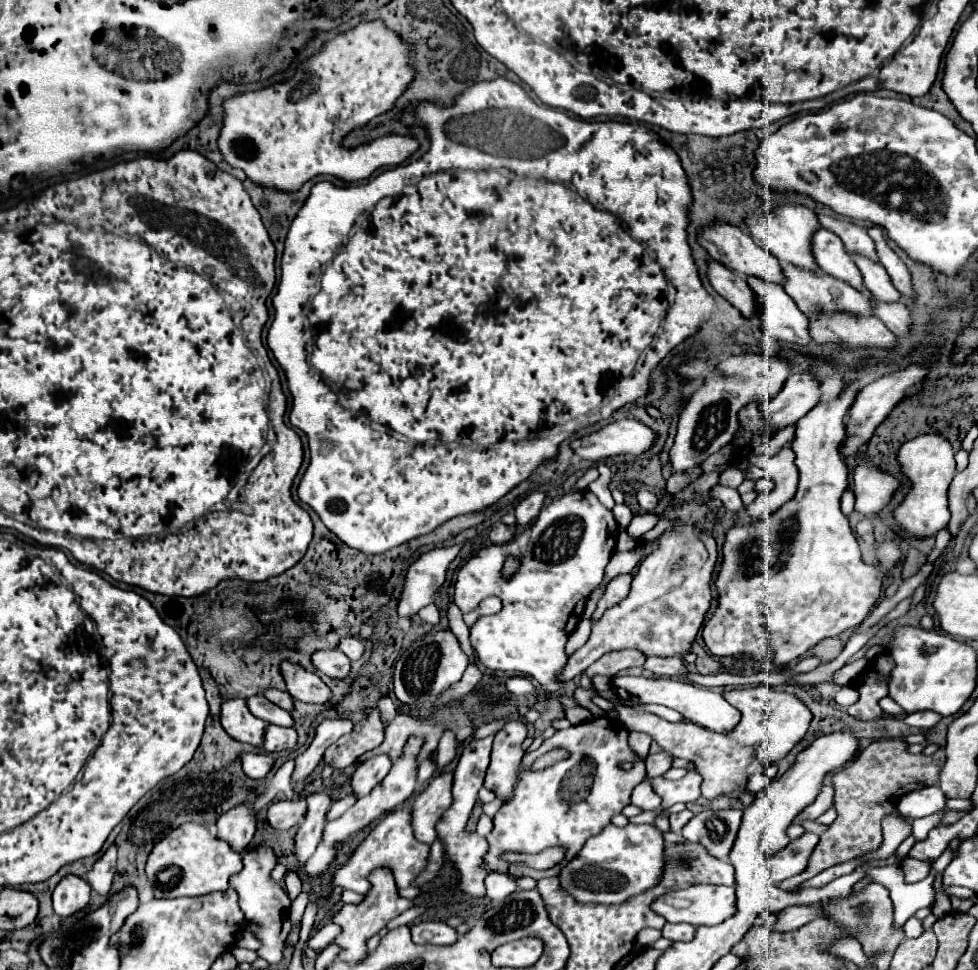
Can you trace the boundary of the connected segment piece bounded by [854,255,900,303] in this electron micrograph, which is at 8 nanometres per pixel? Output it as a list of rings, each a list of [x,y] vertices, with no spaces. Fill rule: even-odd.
[[[854,255],[854,263],[856,263],[856,267],[862,273],[866,289],[874,295],[876,301],[892,303],[892,301],[900,299],[900,293],[894,289],[892,281],[890,281],[890,277],[886,273],[886,269],[880,263],[868,261],[866,257],[860,257],[860,255]]]

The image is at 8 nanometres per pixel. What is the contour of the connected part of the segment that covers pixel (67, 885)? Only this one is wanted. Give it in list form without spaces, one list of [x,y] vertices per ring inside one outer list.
[[[66,875],[54,889],[54,911],[60,917],[68,917],[82,909],[90,901],[90,885],[78,875]]]

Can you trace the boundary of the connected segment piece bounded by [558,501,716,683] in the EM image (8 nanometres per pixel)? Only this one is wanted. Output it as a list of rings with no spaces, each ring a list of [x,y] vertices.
[[[670,501],[664,517],[678,519],[678,523],[674,523],[672,527],[674,533],[662,537],[658,549],[640,563],[628,597],[610,607],[604,617],[592,625],[588,643],[568,659],[564,669],[558,673],[558,681],[566,683],[574,679],[604,653],[614,649],[638,649],[646,657],[680,657],[690,651],[690,645],[704,623],[706,611],[710,609],[712,601],[710,581],[716,563],[716,545],[706,545],[708,537],[704,537],[700,529],[708,513],[708,509],[702,507],[700,501],[682,507],[678,513],[672,511],[672,505],[674,501]]]

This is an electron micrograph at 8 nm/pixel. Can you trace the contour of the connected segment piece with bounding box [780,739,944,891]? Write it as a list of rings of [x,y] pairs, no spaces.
[[[878,739],[872,741],[866,749],[858,753],[854,761],[834,773],[834,809],[838,817],[834,823],[820,835],[820,843],[816,845],[812,857],[808,859],[808,867],[786,881],[780,883],[784,891],[798,889],[804,881],[812,879],[814,875],[822,873],[828,867],[838,863],[856,859],[880,847],[882,843],[882,819],[886,815],[896,815],[896,799],[904,793],[936,785],[938,773],[944,765],[944,751],[938,749],[934,755],[914,755],[908,751],[906,741],[902,739]]]

